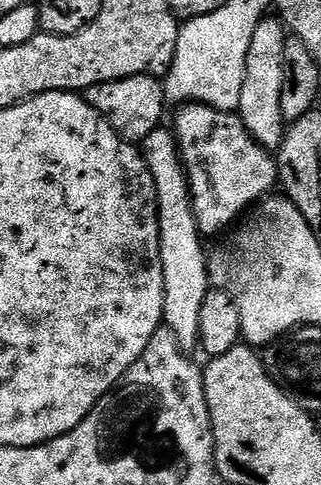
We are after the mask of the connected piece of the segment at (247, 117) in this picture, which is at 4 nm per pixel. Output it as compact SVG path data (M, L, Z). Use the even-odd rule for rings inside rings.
M267 18L256 26L256 34L252 34L252 46L248 46L248 62L244 74L244 90L240 90L240 106L237 115L242 117L244 126L252 138L262 148L276 150L286 137L287 123L280 110L280 90L284 90L284 46L288 39L288 29L281 19Z

